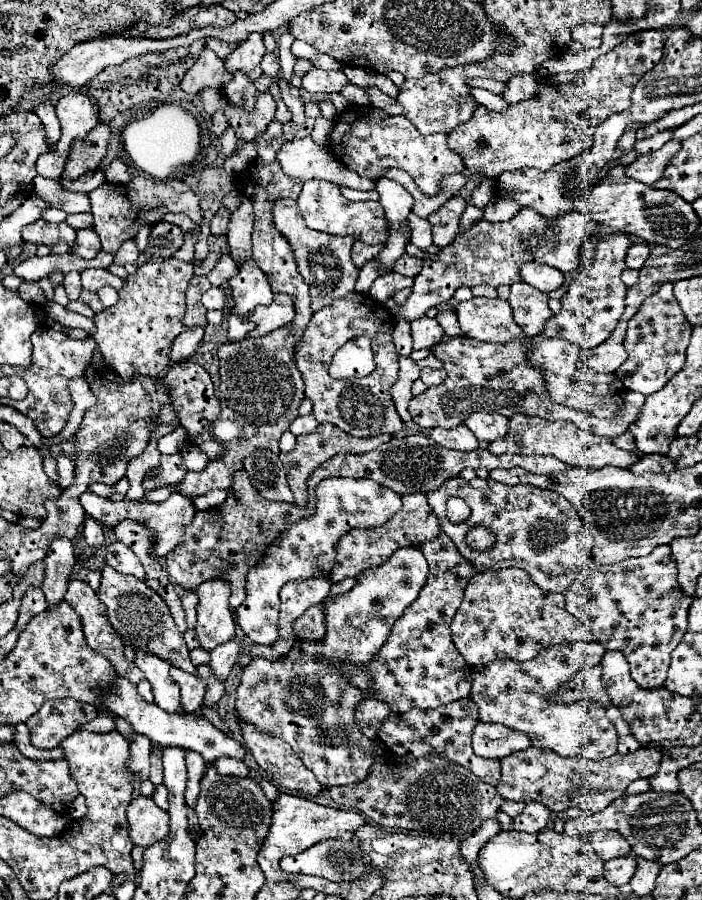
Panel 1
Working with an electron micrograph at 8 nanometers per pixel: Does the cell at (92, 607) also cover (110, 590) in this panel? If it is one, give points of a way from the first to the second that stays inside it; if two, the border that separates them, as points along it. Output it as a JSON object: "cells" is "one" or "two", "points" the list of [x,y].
{"cells":"two","points":[[96,592],[97,597],[105,604],[109,623],[123,640],[124,646]]}

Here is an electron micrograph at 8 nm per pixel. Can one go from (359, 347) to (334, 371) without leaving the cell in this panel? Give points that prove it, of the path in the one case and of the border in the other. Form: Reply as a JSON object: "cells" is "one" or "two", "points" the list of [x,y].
{"cells":"one","points":[[349,362]]}

